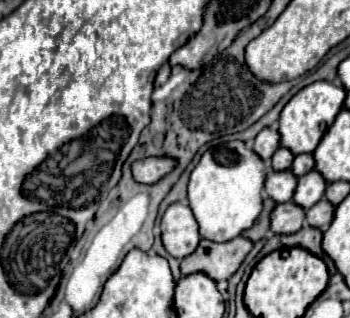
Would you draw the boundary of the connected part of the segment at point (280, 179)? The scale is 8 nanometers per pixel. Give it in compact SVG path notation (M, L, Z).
M290 170L272 172L272 174L266 176L264 190L266 190L266 194L268 194L276 204L290 202L290 200L292 200L292 194L294 194L294 190L296 190L296 182L298 182L298 178L296 178Z

